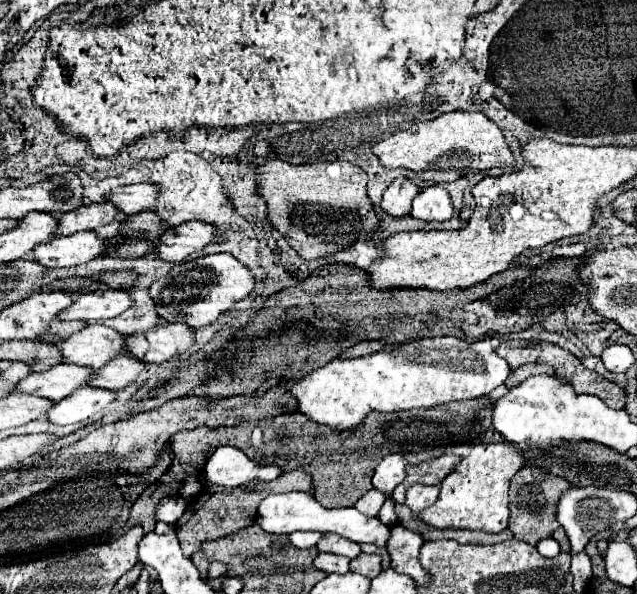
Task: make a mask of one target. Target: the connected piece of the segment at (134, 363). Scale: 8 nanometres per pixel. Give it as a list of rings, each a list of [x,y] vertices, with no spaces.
[[[121,355],[113,359],[111,363],[107,363],[103,369],[95,371],[89,385],[105,387],[105,389],[123,389],[129,383],[133,383],[135,377],[143,373],[147,365],[149,363],[143,363],[141,359],[135,359],[133,355]]]

